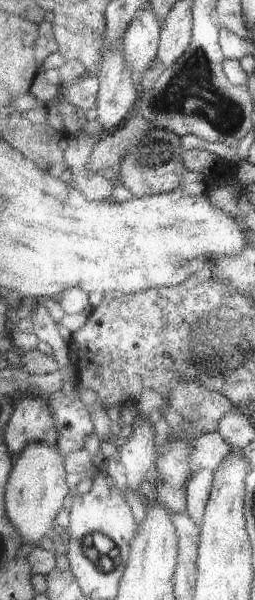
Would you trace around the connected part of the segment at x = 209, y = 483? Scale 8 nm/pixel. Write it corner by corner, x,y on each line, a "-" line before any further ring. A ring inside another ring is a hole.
202,470
195,474
192,481
189,481
188,510
200,527
205,519
214,484
215,472
212,470

